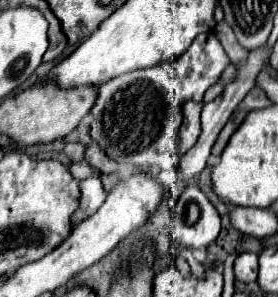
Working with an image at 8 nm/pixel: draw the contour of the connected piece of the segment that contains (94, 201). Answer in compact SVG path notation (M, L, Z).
M91 176L87 180L81 180L81 202L71 218L71 228L75 228L75 224L81 224L87 216L91 216L91 212L97 212L99 204L103 204L105 196L107 194L103 190L99 176Z

